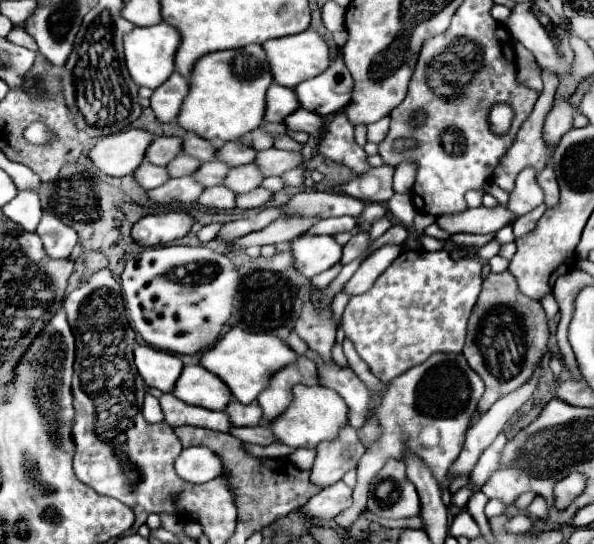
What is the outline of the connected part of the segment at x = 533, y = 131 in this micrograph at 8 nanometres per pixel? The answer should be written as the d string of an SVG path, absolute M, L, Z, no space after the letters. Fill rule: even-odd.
M545 81L545 89L543 89L543 93L539 95L533 113L531 113L529 119L521 125L521 129L519 129L519 133L517 133L517 139L515 139L513 147L509 147L509 151L505 153L505 157L501 159L501 163L497 165L497 169L495 169L495 173L493 173L493 183L497 183L501 189L513 191L515 177L517 177L525 167L537 167L537 171L541 171L541 169L547 165L551 153L549 153L549 147L543 143L543 123L545 123L545 115L549 113L551 105L553 105L555 89L557 89L557 85L551 85L551 83Z

